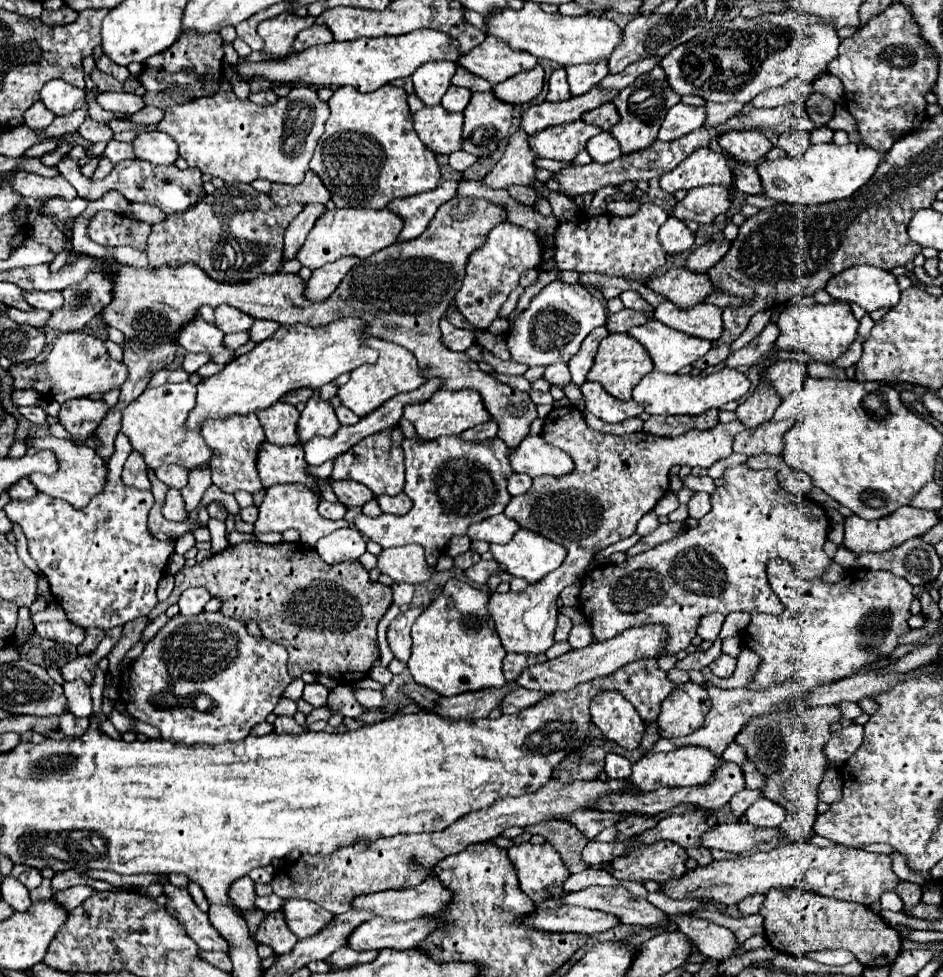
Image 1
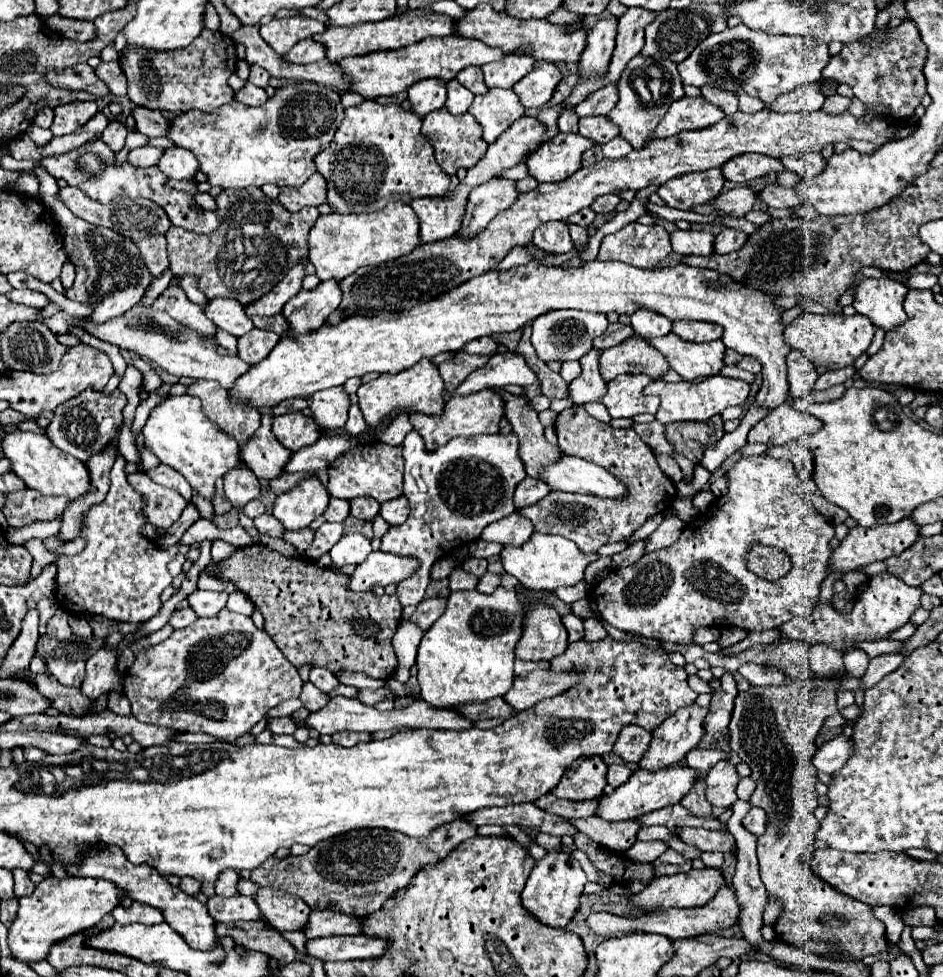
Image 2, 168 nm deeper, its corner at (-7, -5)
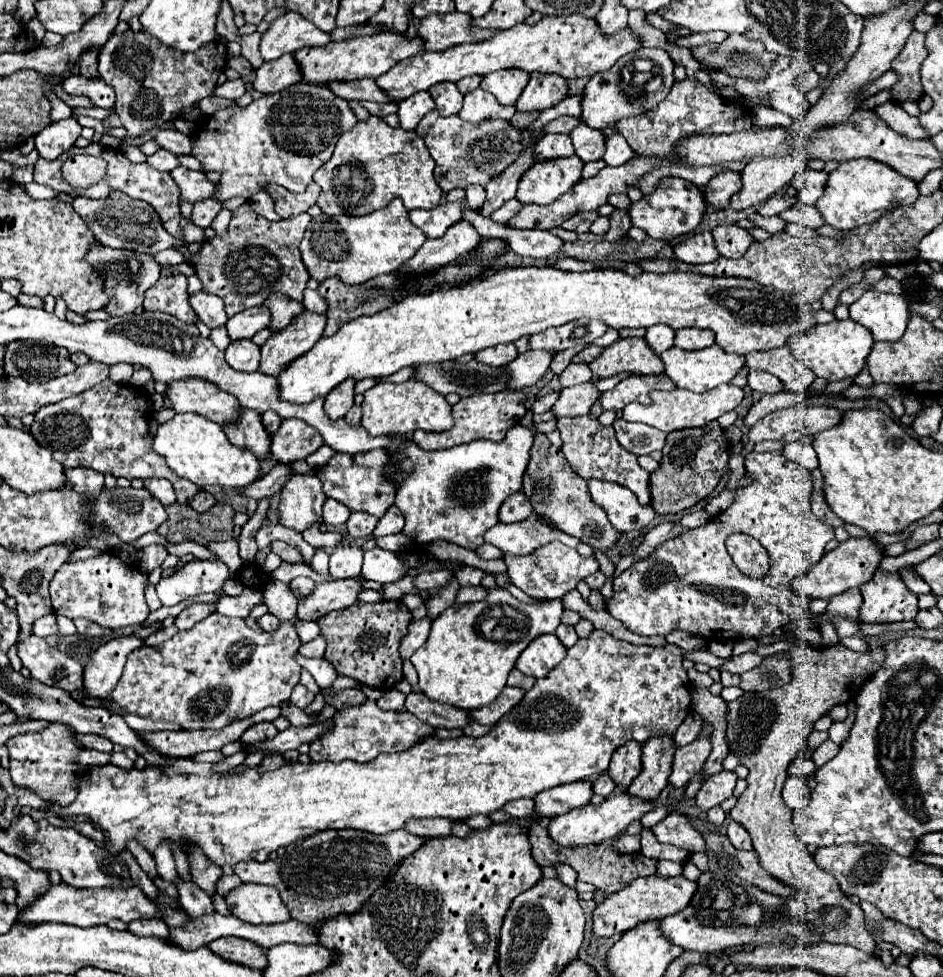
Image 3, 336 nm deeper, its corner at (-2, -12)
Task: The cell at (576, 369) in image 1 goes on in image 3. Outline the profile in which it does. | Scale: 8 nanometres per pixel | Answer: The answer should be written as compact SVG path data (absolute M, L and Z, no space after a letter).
M590 380L586 384L578 384L578 386L570 386L570 388L562 388L558 402L552 406L552 412L556 414L556 418L562 416L584 416L590 412L592 404L600 398L600 390L596 388L596 384Z

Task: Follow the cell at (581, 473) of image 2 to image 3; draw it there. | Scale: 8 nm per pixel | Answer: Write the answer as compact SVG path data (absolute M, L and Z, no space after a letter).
M588 480L588 492L592 500L606 510L608 520L618 532L644 530L656 516L652 506L640 506L626 486L606 480Z

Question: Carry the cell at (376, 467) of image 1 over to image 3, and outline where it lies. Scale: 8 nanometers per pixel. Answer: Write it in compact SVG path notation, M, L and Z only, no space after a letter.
M376 448L374 452L360 452L358 456L336 454L328 460L328 464L316 470L316 476L320 478L328 498L338 500L350 510L362 510L380 518L394 504L396 496L394 480L386 480L386 460L390 460L390 456L386 456L382 448Z

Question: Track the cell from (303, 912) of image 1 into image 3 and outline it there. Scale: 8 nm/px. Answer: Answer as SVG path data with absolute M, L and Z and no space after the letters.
M242 884L226 896L230 912L248 924L278 924L290 920L290 910L270 886Z

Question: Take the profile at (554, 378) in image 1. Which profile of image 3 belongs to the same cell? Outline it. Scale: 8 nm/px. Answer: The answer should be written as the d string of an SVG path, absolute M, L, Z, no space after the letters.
M570 364L562 374L560 374L560 384L562 386L576 386L592 380L592 372L588 364Z

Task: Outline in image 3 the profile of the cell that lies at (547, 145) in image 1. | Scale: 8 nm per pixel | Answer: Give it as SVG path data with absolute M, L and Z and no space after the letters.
M578 156L534 164L534 168L524 172L516 198L522 204L550 204L580 180L582 166L584 162L578 160Z

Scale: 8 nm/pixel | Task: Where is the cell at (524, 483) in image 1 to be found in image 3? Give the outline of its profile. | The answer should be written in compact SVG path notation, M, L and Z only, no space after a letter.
M516 492L514 496L510 496L502 506L500 506L500 522L520 522L526 520L532 514L532 504L530 498L524 496L524 492Z

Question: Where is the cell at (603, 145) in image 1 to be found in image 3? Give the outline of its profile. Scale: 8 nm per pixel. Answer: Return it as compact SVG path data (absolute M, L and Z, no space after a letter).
M612 134L608 140L606 140L606 154L604 154L604 162L608 166L622 166L626 164L628 160L634 158L634 152L632 148L626 144L626 138L622 134Z

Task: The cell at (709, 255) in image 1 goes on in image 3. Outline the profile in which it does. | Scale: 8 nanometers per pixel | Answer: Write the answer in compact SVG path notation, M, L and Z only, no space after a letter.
M718 226L712 230L716 248L724 258L742 258L748 246L754 242L752 236L738 226Z

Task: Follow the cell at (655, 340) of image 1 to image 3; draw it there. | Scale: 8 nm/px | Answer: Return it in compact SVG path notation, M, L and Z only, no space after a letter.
M712 344L704 350L696 350L696 352L688 352L688 350L680 350L680 348L670 348L666 352L660 354L664 366L666 366L666 374L668 378L678 386L678 388L686 388L692 392L706 392L712 390L724 382L730 382L738 370L744 366L744 358L738 354L726 354L718 344Z

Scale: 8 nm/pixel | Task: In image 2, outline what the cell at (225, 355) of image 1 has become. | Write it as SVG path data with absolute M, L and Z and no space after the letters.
M169 285L153 303L155 309L167 311L171 317L175 317L177 321L181 321L183 325L187 325L189 329L195 329L199 333L203 333L205 337L215 337L215 323L211 319L207 319L207 315L203 313L201 305L195 305L187 299L185 291L179 285Z

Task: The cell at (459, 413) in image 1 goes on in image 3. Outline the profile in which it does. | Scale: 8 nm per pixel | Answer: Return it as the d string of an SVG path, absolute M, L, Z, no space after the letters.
M498 392L498 394L478 394L478 396L468 396L460 398L458 404L452 406L452 418L454 418L454 428L446 432L414 432L412 440L422 448L422 450L444 450L452 448L458 444L466 444L472 440L488 438L494 442L502 442L508 428L514 424L514 418L522 418L526 414L524 408L526 394L524 392Z

